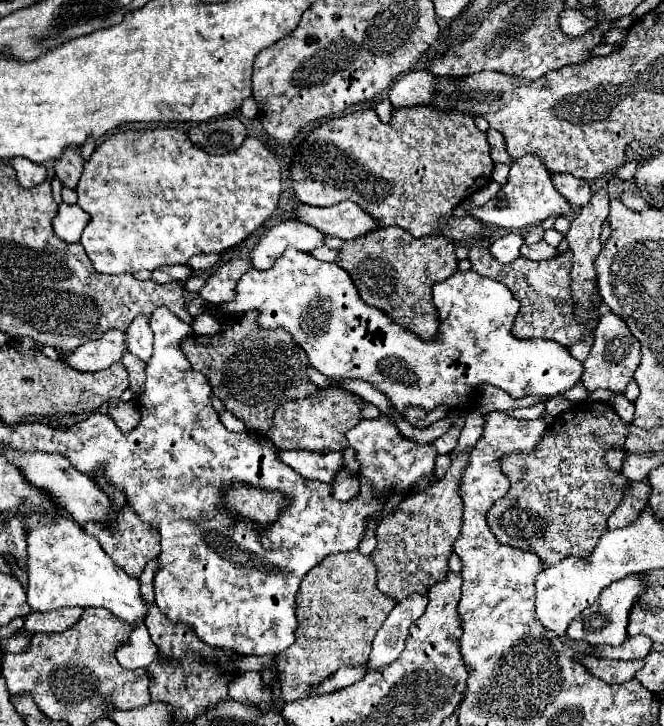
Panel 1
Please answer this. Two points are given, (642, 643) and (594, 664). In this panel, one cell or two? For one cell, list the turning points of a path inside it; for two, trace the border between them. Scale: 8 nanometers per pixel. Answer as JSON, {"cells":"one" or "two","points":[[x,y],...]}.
{"cells":"two","points":[[590,653],[592,657],[600,659],[624,661],[644,659]]}

